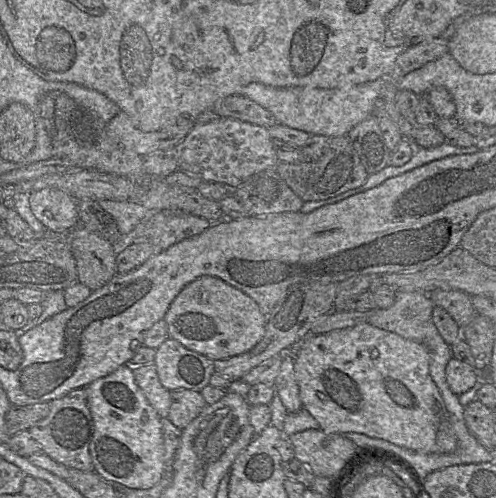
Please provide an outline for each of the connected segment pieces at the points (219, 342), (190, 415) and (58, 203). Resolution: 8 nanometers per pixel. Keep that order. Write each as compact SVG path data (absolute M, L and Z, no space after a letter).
M204 275L189 283L171 303L164 321L169 337L213 361L244 354L264 337L268 316L241 290L220 278Z
M193 390L171 392L168 420L180 430L185 429L206 407L202 394Z
M44 188L31 192L29 204L46 229L66 233L79 224L78 201L60 189Z

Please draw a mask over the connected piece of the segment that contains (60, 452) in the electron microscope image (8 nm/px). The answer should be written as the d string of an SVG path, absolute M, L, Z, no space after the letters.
M86 388L71 391L49 403L48 416L29 429L32 437L41 445L43 453L67 468L83 472L94 471L89 450L92 439L92 417Z

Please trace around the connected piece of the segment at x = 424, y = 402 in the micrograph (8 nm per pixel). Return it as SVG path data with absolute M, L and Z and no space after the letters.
M368 322L346 329L334 330L321 335L309 334L298 344L295 350L294 371L299 386L302 406L315 418L320 425L320 429L325 433L360 433L371 438L386 440L392 444L417 453L450 454L457 449L457 439L451 424L449 413L446 409L440 390L430 375L428 350L418 342L405 339L396 333L377 328Z

